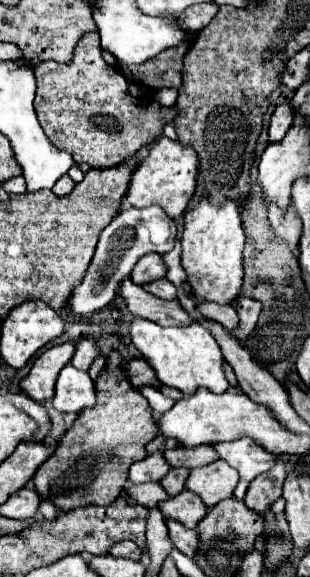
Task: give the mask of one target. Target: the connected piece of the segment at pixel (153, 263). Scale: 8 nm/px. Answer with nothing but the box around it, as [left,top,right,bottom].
[131,253,167,285]

